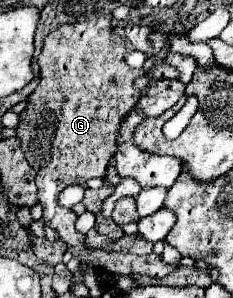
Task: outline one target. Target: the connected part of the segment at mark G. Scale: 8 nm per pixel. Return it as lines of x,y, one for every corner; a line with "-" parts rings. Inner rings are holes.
110,16
81,20
74,26
60,26
44,40
38,56
40,84
28,96
28,106
20,114
16,136
22,142
22,152
36,170
38,202
44,208
44,222
58,230
60,240
66,242
68,252
80,260
92,262
110,274
146,274
150,278
164,278
174,268
164,264
158,254
136,256
112,252
104,248
88,248
84,234
74,226
76,214
56,204
58,192
70,184
86,184
90,178
104,178
110,158
116,152
120,120
134,108
140,90
132,86
134,78
145,74
132,69
126,60
124,40
112,32
-
116,98
116,100
110,100

